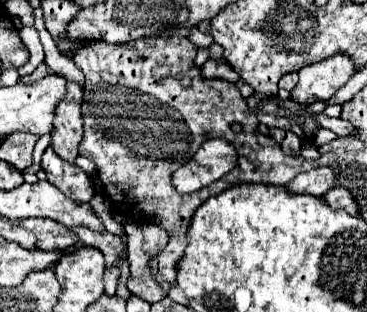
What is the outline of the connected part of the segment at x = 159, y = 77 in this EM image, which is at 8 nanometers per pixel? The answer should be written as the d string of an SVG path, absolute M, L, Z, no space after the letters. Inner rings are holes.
M158 37L154 43L104 43L100 39L78 41L68 53L76 67L84 73L84 139L78 153L96 163L96 173L104 185L106 197L116 211L138 215L166 229L168 243L160 255L150 257L148 267L156 283L176 283L176 261L186 247L186 227L190 215L208 197L236 183L274 183L286 185L318 161L286 155L270 135L254 127L254 115L248 113L244 97L234 83L224 79L202 79L194 67L196 45L188 37ZM232 123L240 123L242 131L234 133ZM212 139L228 139L236 153L236 167L222 179L192 195L180 195L172 187L172 173L184 165L198 147Z

